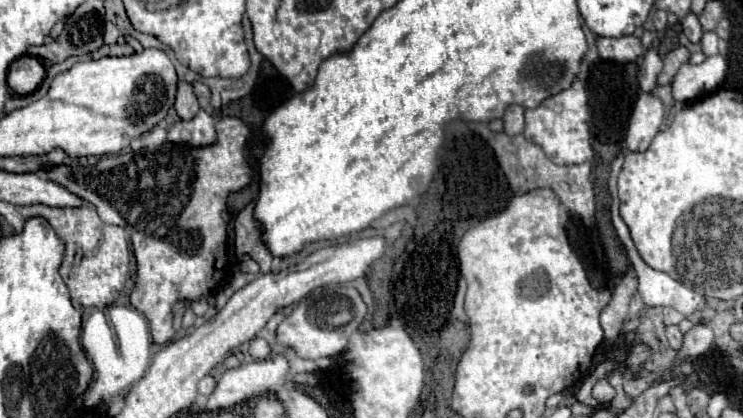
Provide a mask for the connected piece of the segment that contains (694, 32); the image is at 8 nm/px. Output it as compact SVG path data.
M687 14L685 18L683 18L683 32L687 34L687 38L691 40L691 42L699 42L699 38L701 38L701 34L703 34L703 30L701 30L701 24L699 24L699 18L695 16L695 14Z

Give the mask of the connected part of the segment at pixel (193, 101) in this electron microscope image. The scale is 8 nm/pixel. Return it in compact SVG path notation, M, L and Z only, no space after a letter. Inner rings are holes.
M181 82L177 88L177 100L175 110L181 116L181 120L191 120L199 112L199 102L193 92L193 86L189 82Z

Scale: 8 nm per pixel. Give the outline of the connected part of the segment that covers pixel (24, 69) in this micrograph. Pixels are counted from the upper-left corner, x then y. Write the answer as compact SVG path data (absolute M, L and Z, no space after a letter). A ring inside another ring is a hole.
M21 56L9 66L7 82L11 90L19 96L29 96L33 94L39 84L45 78L45 66L39 58L35 56Z

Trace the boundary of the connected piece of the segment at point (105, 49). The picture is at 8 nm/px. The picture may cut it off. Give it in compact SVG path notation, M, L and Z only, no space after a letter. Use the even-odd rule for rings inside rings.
M111 44L111 46L101 46L91 54L91 58L103 58L103 56L129 56L133 54L133 48L129 44Z

